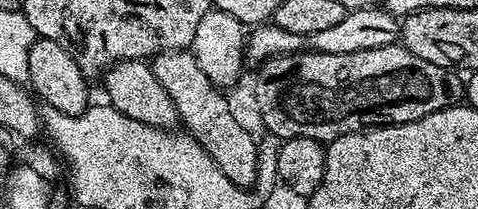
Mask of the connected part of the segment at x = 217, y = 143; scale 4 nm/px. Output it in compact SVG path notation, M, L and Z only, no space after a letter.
M193 51L161 52L153 57L152 67L156 78L160 78L160 86L168 90L168 98L172 98L176 106L181 127L186 127L183 129L197 140L233 184L238 188L253 189L258 178L259 141L254 141L253 134L234 117L226 101L227 93L200 70L200 62Z

